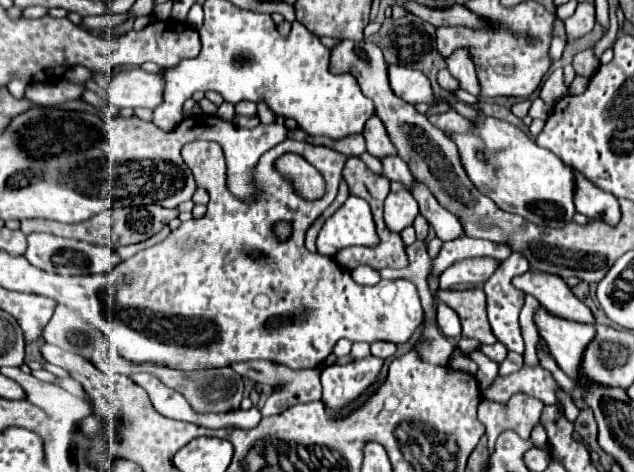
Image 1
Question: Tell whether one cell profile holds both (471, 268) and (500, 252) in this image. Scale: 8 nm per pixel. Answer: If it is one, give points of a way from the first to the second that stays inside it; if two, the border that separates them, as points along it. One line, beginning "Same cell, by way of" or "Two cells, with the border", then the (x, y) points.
Two cells, with the border (439, 278), (448, 267), (466, 259), (494, 258), (499, 262)

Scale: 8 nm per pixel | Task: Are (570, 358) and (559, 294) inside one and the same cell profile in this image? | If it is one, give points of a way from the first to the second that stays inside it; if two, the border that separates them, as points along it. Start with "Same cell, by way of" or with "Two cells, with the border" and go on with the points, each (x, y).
Two cells, with the border (541, 306), (544, 307), (544, 309), (547, 309), (550, 313), (563, 317), (564, 319), (571, 319), (572, 321), (580, 323), (594, 324)

